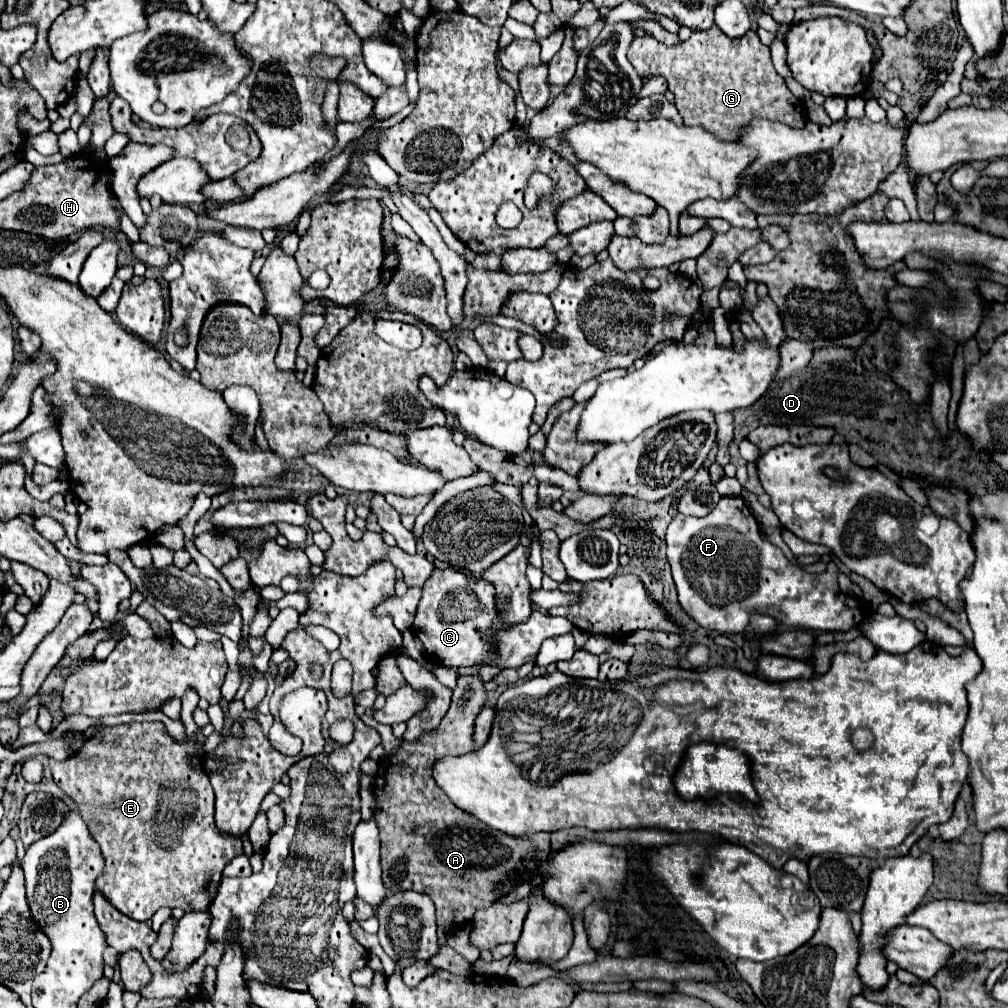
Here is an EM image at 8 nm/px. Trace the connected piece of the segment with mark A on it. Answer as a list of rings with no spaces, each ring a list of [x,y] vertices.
[[[460,676],[454,688],[450,710],[442,718],[440,726],[436,730],[422,734],[416,742],[402,742],[396,754],[390,756],[390,762],[388,762],[388,756],[380,762],[378,774],[374,776],[374,794],[376,794],[374,820],[378,824],[380,842],[382,842],[380,852],[382,852],[384,886],[392,892],[414,890],[414,892],[428,894],[436,906],[436,924],[440,932],[448,932],[450,928],[468,922],[476,908],[492,906],[500,896],[506,896],[512,888],[516,888],[522,880],[530,876],[530,870],[526,870],[526,860],[536,854],[542,860],[552,850],[550,834],[540,832],[534,836],[518,838],[518,836],[492,830],[482,822],[474,822],[474,818],[468,816],[458,806],[454,806],[454,802],[444,794],[444,790],[440,790],[438,784],[432,780],[432,766],[438,758],[462,756],[476,750],[474,738],[472,738],[474,720],[478,712],[484,708],[486,700],[488,696],[480,676]]]

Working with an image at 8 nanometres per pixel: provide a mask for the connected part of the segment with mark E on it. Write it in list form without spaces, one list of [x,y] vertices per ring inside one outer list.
[[[186,690],[182,698],[182,724],[186,742],[180,744],[172,738],[164,722],[142,722],[110,726],[96,736],[88,738],[84,748],[72,754],[66,762],[50,760],[54,782],[76,802],[80,816],[90,828],[92,838],[98,842],[104,856],[104,870],[96,878],[96,888],[132,920],[148,922],[160,908],[182,908],[184,912],[204,912],[216,898],[224,866],[242,850],[240,838],[222,834],[214,824],[214,790],[208,776],[192,764],[200,750],[211,752],[222,742],[220,734],[210,734],[204,744],[198,744],[192,712],[198,706],[198,694]]]

